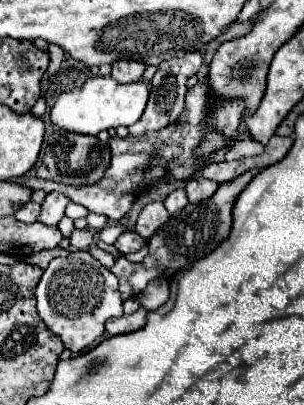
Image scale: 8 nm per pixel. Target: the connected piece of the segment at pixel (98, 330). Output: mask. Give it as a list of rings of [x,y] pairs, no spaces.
[[[75,250],[65,258],[53,258],[35,290],[37,312],[45,326],[57,334],[73,354],[93,346],[105,334],[105,320],[123,316],[119,282],[87,250]]]

